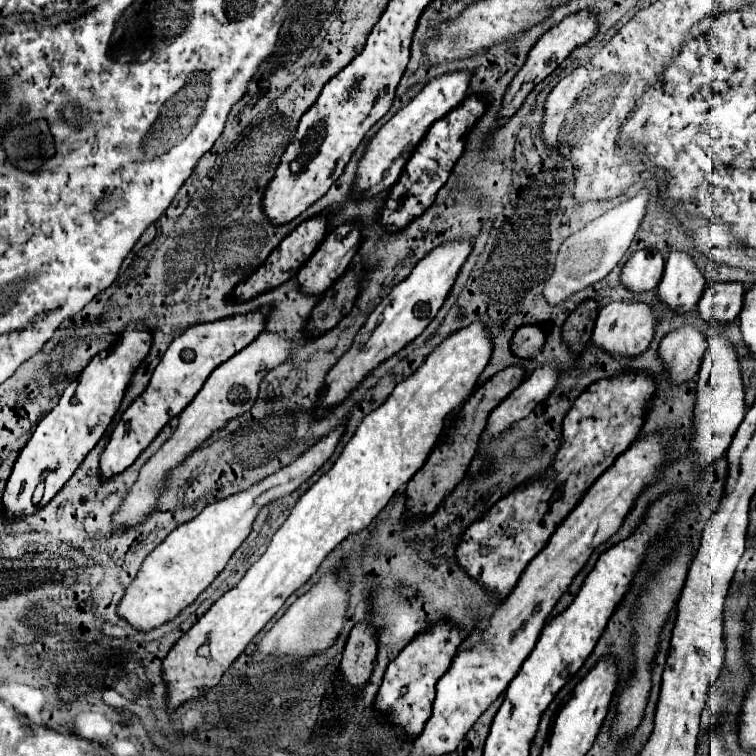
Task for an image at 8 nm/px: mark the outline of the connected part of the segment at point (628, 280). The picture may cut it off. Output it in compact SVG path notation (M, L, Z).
M658 249L636 251L622 269L622 283L634 291L654 289L664 273L664 257Z

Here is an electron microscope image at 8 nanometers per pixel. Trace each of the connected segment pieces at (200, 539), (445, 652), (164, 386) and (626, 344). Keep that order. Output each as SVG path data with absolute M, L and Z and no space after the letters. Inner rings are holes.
M340 423L336 429L332 429L328 435L318 439L312 447L308 447L302 455L298 455L286 467L264 477L256 485L248 487L246 491L240 491L236 495L230 495L226 499L220 499L220 501L208 505L198 517L176 527L142 563L136 579L126 589L126 593L118 605L118 615L124 617L136 629L144 629L144 631L174 619L226 567L232 553L248 537L258 511L264 505L268 505L284 495L290 495L294 489L298 489L304 481L308 481L328 461L328 457L334 453L334 449L344 433L344 427L346 425Z
M446 621L434 625L428 633L418 635L388 665L374 707L378 711L388 713L390 721L396 723L400 729L404 729L410 737L420 735L420 731L422 731L422 727L428 721L428 715L432 711L432 703L434 703L434 695L436 695L436 683L448 671L462 639L464 639L464 635L456 627L452 627L452 623L446 623Z
M264 305L256 311L224 317L212 323L200 323L188 327L182 335L174 339L174 343L164 353L162 361L152 373L152 379L148 383L148 389L122 413L118 425L114 427L108 447L100 459L102 477L112 477L126 467L130 467L136 457L150 445L150 441L160 433L160 429L176 415L182 413L182 409L196 397L208 375L226 359L230 359L232 353L244 349L248 343L252 343L266 327L266 319L270 315L270 305ZM190 349L194 353L192 361L182 359L182 351Z
M610 301L606 307L600 309L592 341L612 355L638 355L650 345L656 325L658 325L658 315L648 303Z

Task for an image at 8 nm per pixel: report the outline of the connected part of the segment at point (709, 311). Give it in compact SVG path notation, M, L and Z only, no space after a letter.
M712 281L708 289L702 293L698 303L700 313L706 321L732 321L740 309L744 299L744 283L740 281Z

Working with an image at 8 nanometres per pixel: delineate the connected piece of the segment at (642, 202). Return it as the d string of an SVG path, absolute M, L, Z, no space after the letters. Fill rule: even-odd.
M642 187L634 197L618 203L616 207L608 209L598 219L586 223L580 231L572 233L562 243L558 257L556 257L554 273L550 275L550 279L546 281L546 287L544 287L544 297L550 305L558 305L570 293L576 293L576 291L604 279L618 265L618 261L624 257L630 243L634 241L636 231L640 229L640 223L646 215L648 199L650 199L650 189Z

